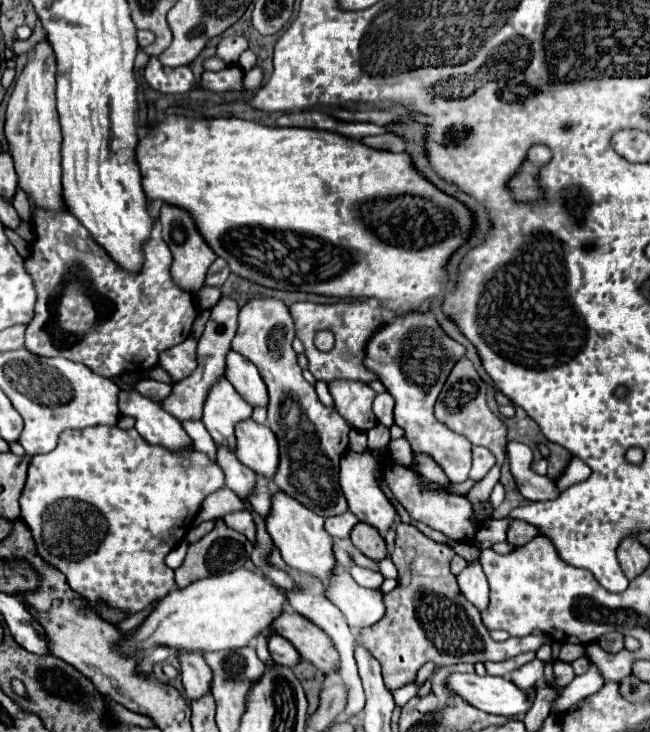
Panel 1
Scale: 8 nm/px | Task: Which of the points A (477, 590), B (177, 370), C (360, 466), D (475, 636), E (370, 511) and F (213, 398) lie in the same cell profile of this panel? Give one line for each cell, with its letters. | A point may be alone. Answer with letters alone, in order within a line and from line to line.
A
B
C E
D
F

